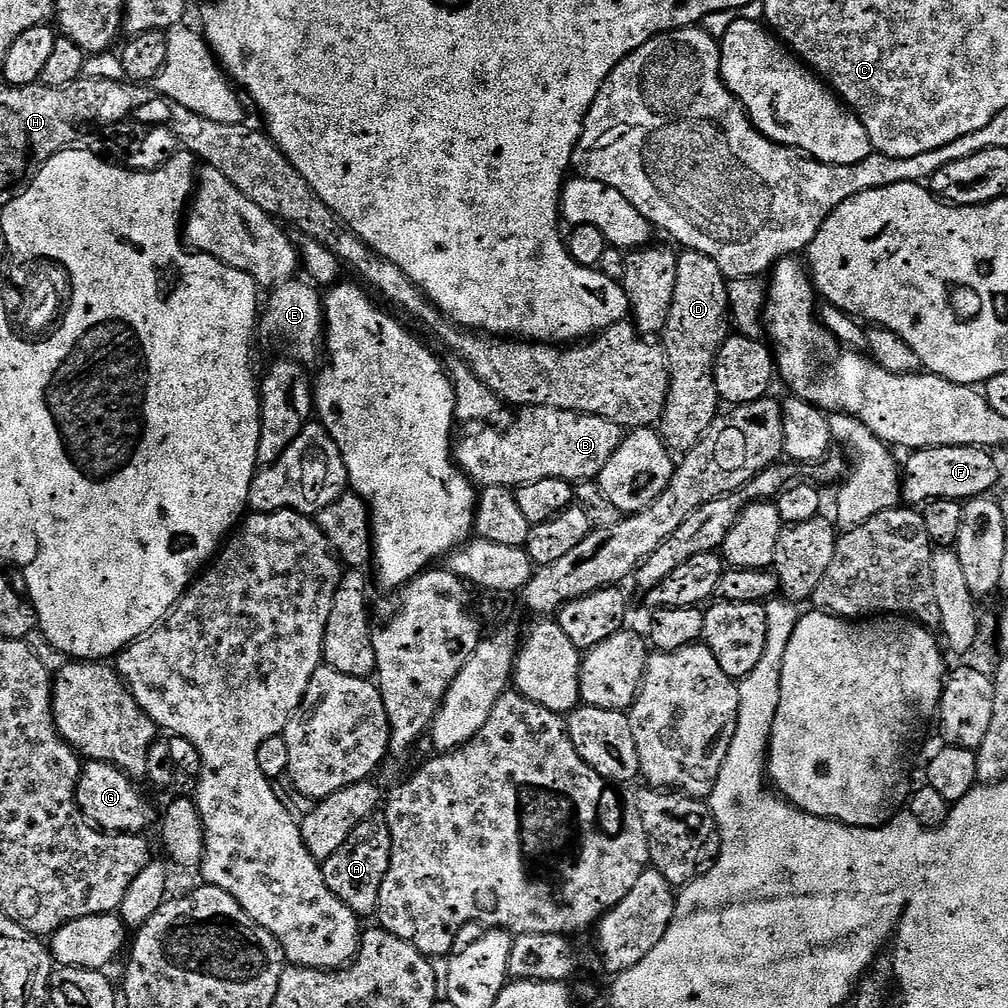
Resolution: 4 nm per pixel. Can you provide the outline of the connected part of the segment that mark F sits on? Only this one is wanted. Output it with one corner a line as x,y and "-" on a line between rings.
921,448
913,451
909,456
912,457
910,457
906,462
903,461
902,464
902,496
903,499
912,506
923,506
927,504
929,500
959,500
961,502
967,502
977,498
984,498
991,493
988,491
990,491
991,488
1000,480
1000,472
996,469
995,462
992,461
993,453
983,448

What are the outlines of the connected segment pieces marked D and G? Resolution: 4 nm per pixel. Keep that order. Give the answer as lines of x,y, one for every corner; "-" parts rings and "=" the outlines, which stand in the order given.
681,251
676,265
678,282
674,282
674,302
670,302
670,318
666,318
662,333
664,356
668,359
668,397
658,431
668,452
683,454
708,433
722,408
714,382
714,366
718,350
730,335
729,281
716,263
701,252
=
89,760
81,767
78,786
76,787
76,801
80,807
80,812
84,819
99,828
101,832
111,832
121,836
138,836
147,833
147,828
157,819
158,812
152,809
152,804
139,792
137,781
126,775
122,770
118,770
113,764

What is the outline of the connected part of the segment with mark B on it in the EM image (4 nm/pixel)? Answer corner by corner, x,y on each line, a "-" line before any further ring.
530,408
521,411
521,416
509,426
505,432
488,432
492,430
480,430
477,436
468,436
464,441
457,443
454,448
454,459
461,472
472,481
473,485
479,486
481,489
493,488
494,486
502,486
503,488
511,488
513,490
521,488
523,484
529,484
530,482
542,482
546,478
558,478
559,480
567,480
569,482
583,482
583,481
595,481
599,473
606,466
606,462
609,462
610,458
613,458
616,452
621,451
622,445
620,444
626,436
625,429
617,426
614,422
610,422
606,418
598,418
597,416
581,416
574,412
567,412
566,410
558,410
557,408

